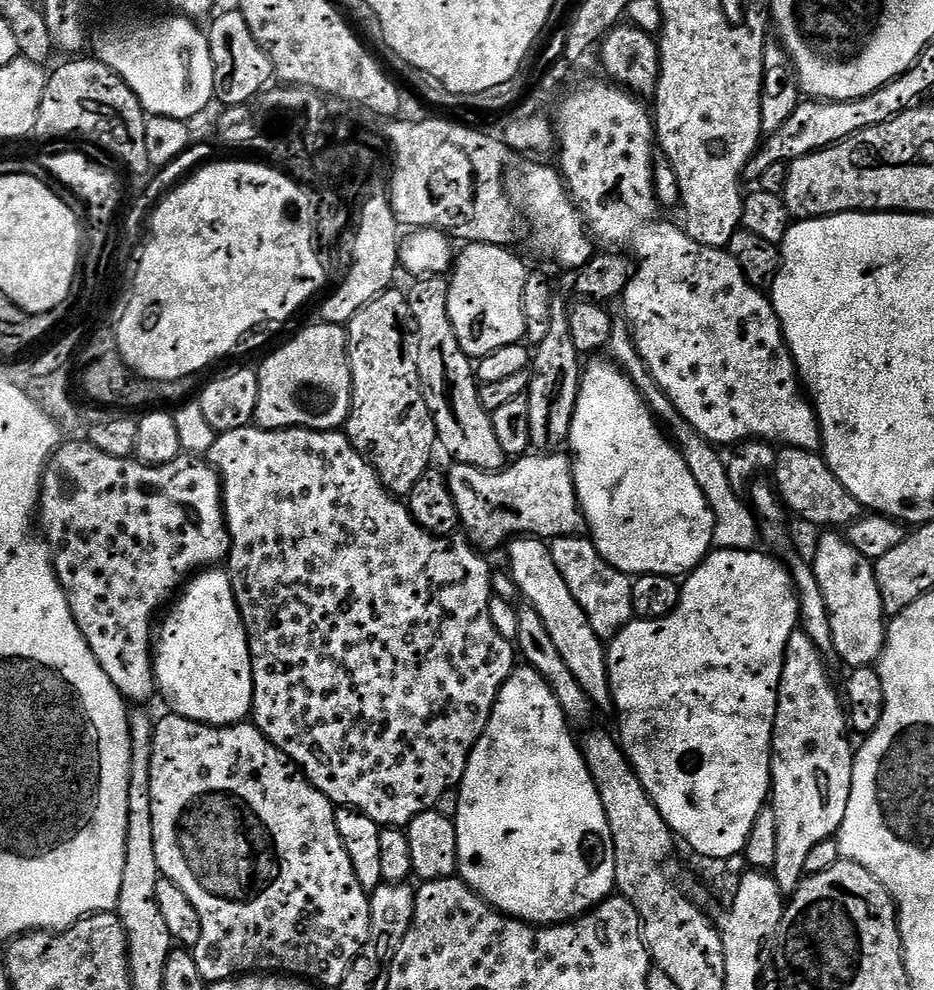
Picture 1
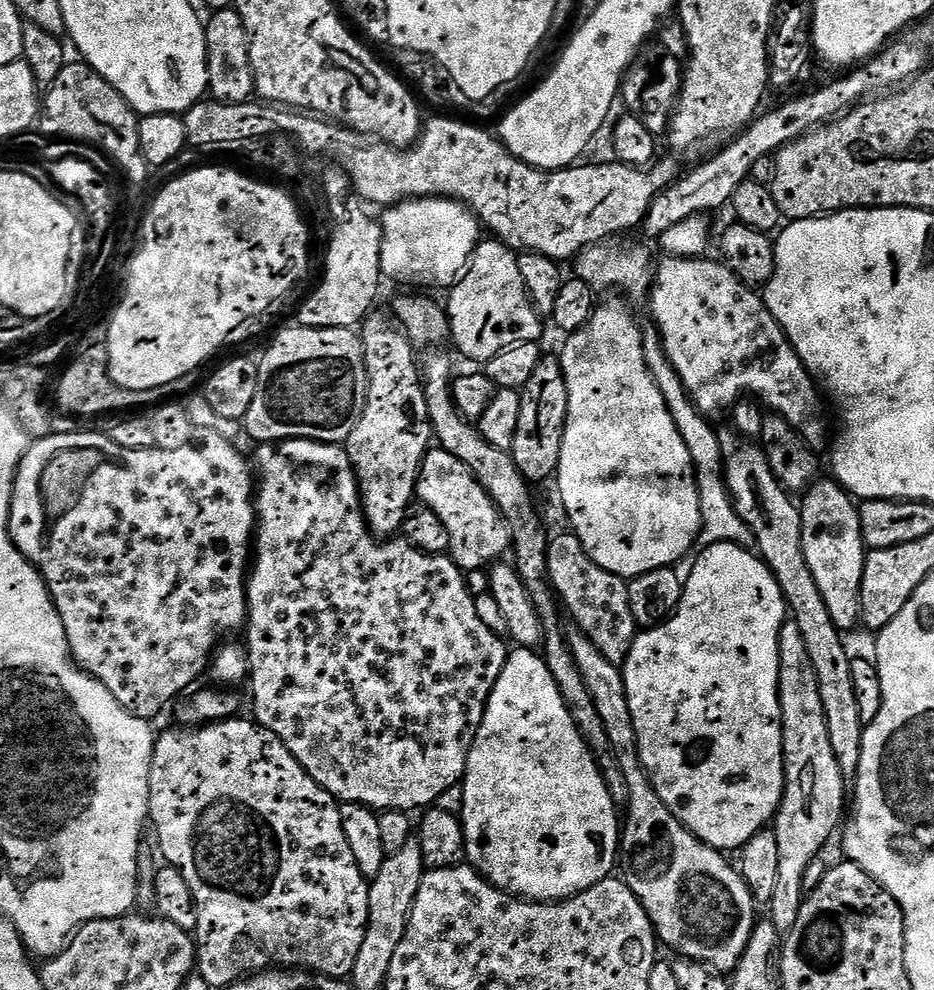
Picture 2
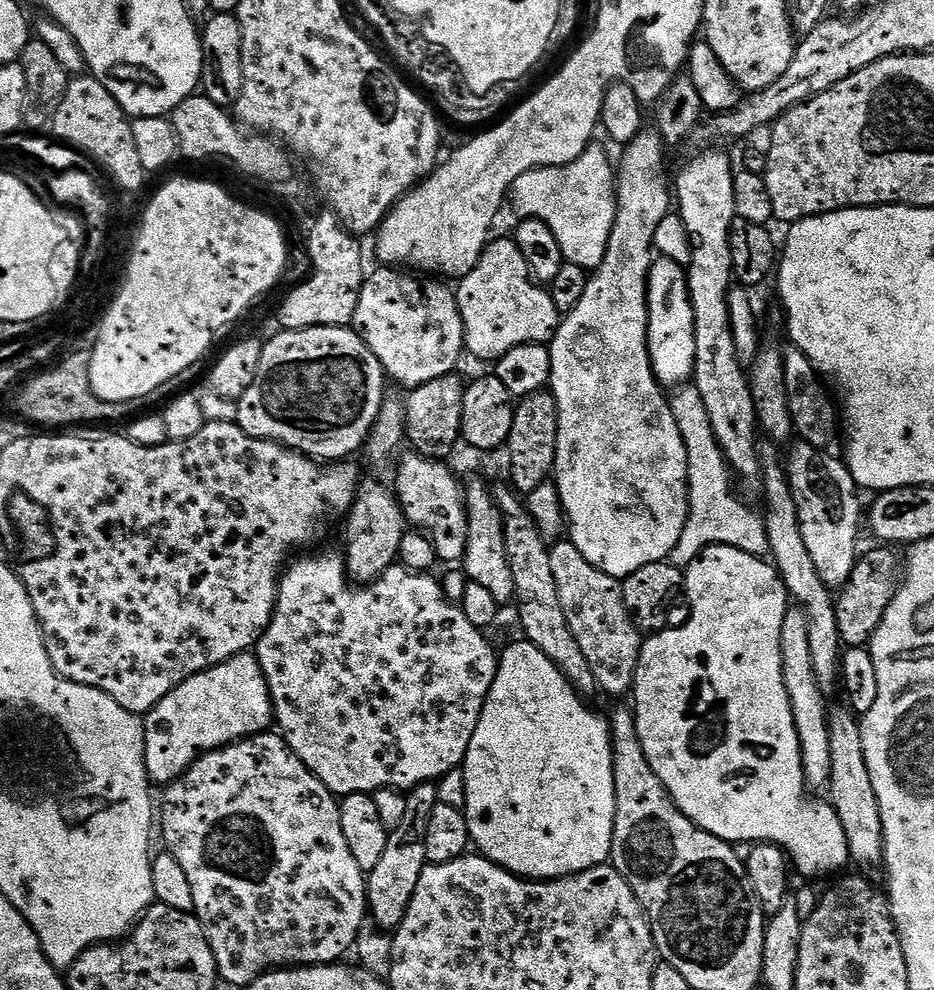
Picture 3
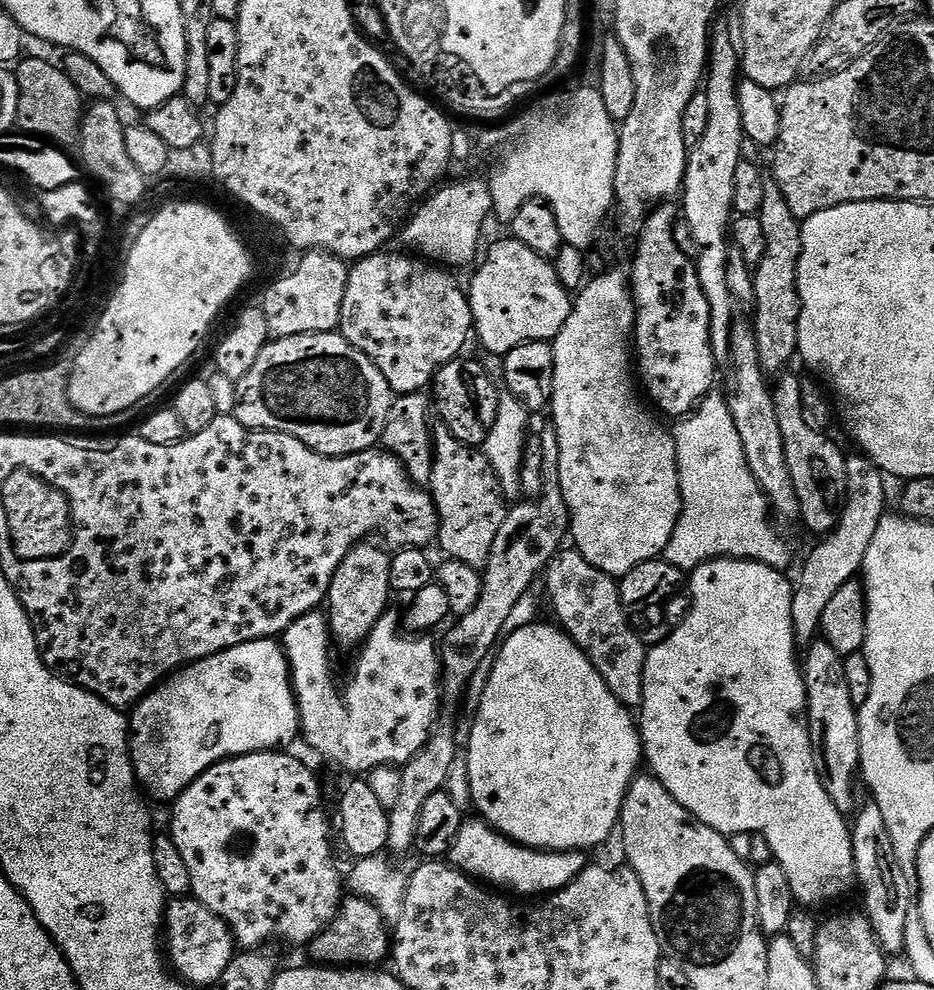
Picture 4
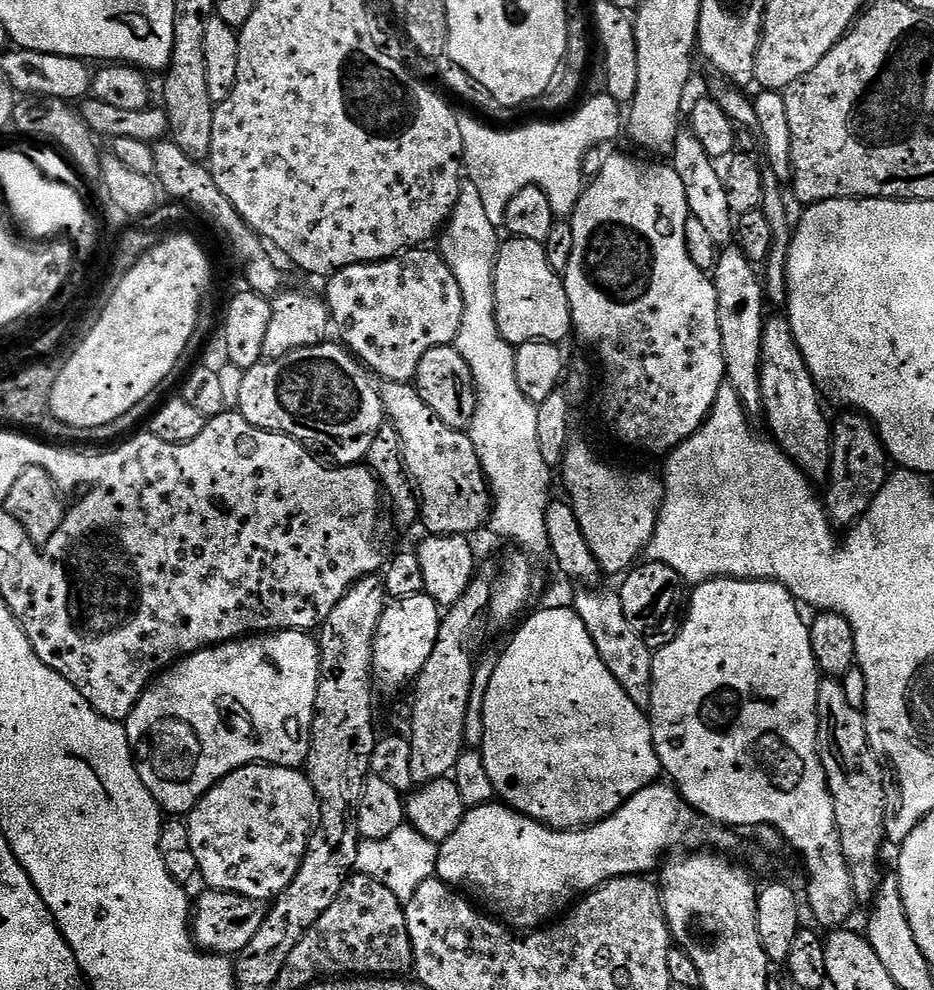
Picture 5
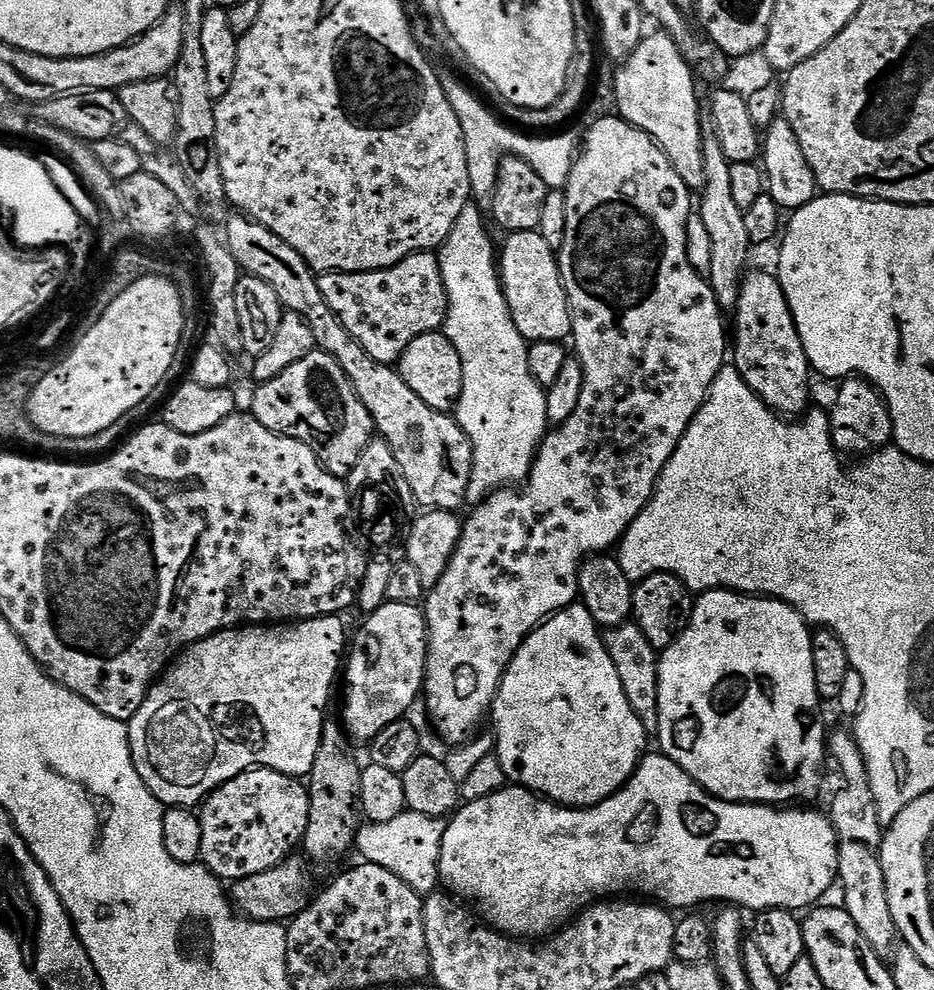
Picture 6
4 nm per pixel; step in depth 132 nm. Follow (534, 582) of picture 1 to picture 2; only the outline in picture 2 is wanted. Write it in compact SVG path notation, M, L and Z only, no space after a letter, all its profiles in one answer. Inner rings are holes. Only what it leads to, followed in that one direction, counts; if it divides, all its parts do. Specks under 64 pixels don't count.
M579 630L569 631L567 633L568 645L570 646L570 654L574 654L574 662L578 666L578 670L582 674L582 682L586 682L586 690L590 690L590 698L594 698L594 706L598 709L598 714L602 718L602 726L606 726L606 738L610 738L610 746L612 747L612 755L616 758L616 765L622 770L622 774L626 780L628 787L628 799L626 807L628 807L628 817L625 815L622 820L622 831L620 833L620 850L618 853L618 872L622 877L624 883L630 886L630 890L638 898L638 902L642 902L642 906L646 910L646 914L650 918L652 928L656 931L659 943L664 944L668 948L673 948L676 951L677 957L686 960L696 960L698 963L703 964L712 969L717 974L731 974L735 972L738 962L742 958L742 954L746 950L746 946L752 937L752 930L758 923L758 905L752 899L752 892L746 886L744 877L740 875L737 865L732 864L727 860L723 851L712 848L708 844L703 844L701 840L695 836L693 832L689 832L680 820L675 816L670 809L662 802L662 798L658 798L658 794L654 790L652 781L649 780L647 772L640 767L640 755L638 754L638 742L634 734L634 722L630 718L630 702L626 702L626 686L624 685L624 673L614 662L610 662L607 658L603 657L602 652L594 646L594 642L590 642L590 638L586 638L586 634Z

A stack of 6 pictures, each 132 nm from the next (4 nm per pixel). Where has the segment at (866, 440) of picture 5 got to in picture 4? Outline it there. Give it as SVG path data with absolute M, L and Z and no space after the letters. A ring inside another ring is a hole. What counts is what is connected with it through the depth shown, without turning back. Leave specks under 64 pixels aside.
M863 454L849 455L845 459L846 494L844 509L840 511L840 520L836 529L829 532L812 548L812 553L804 560L804 573L795 577L792 590L792 625L797 645L807 646L817 639L822 614L838 594L839 588L846 582L857 579L861 575L866 558L866 550L870 550L870 542L878 531L878 522L886 514L884 508L888 504L888 492L884 489L885 473L873 460Z

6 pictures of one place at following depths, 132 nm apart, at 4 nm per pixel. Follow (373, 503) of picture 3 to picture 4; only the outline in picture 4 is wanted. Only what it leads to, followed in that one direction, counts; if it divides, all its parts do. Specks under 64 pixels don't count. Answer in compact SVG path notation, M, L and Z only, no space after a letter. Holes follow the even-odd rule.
M361 542L355 544L342 558L342 566L334 570L334 578L330 582L328 599L326 601L326 615L328 629L332 631L332 638L337 649L359 649L364 641L371 636L376 623L382 618L384 612L389 611L388 599L394 596L390 586L391 555L383 547Z

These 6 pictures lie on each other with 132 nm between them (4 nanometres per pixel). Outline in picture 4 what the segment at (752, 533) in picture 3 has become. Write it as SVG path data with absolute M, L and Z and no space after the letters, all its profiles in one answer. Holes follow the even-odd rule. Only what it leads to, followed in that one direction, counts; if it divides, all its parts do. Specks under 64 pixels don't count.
M716 395L705 396L694 411L683 417L677 423L680 425L674 428L680 497L684 505L674 534L664 547L663 559L669 560L686 574L691 573L699 564L721 558L757 560L759 564L769 564L771 568L787 569L787 564L792 560L792 552L788 549L787 542L772 529L773 521L770 519L768 500L750 474L750 466L746 466L746 454L742 454L742 438L738 438L738 430L734 426L727 399L723 395Z

